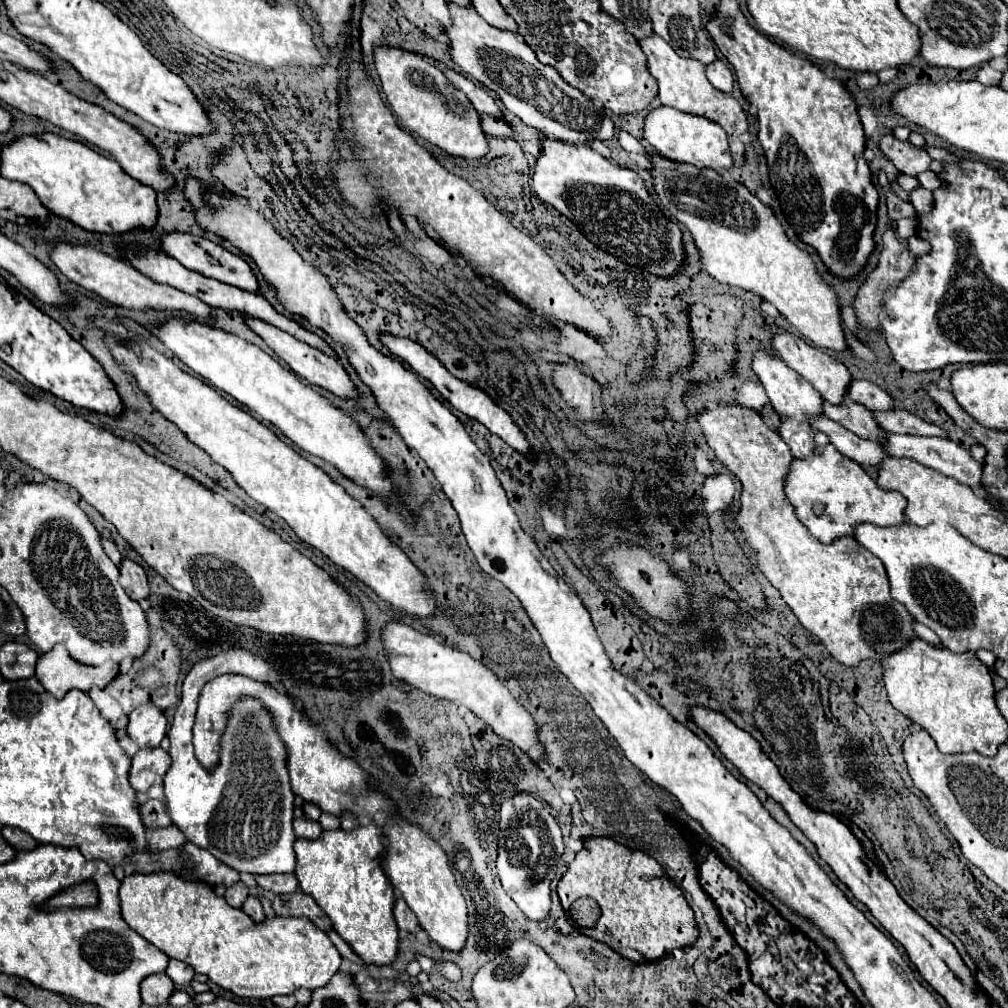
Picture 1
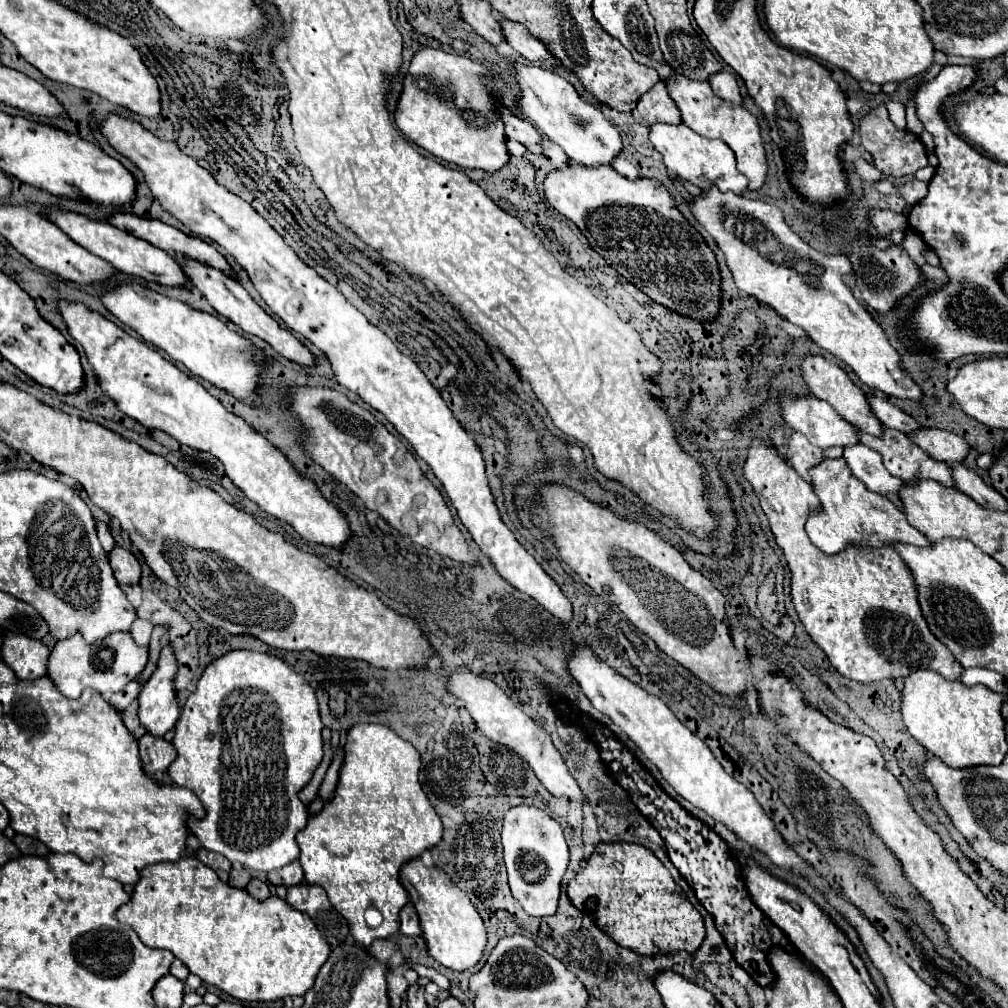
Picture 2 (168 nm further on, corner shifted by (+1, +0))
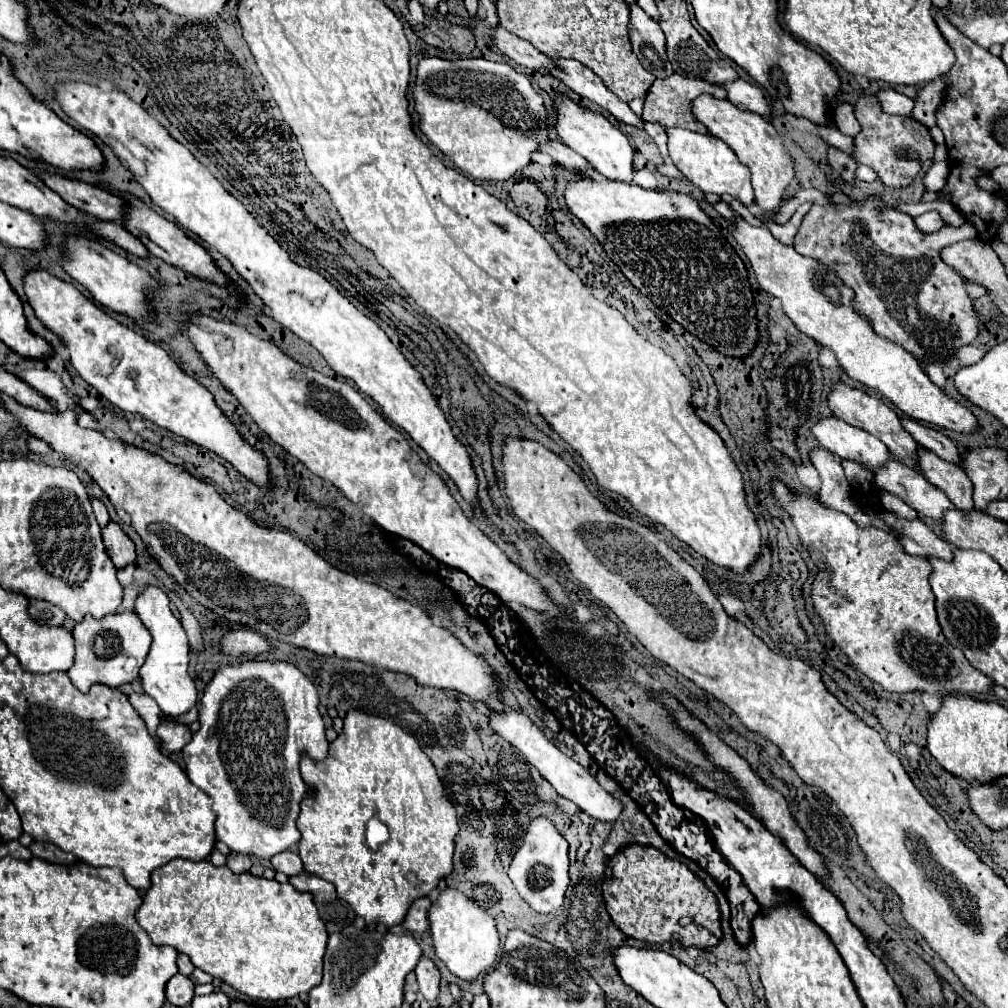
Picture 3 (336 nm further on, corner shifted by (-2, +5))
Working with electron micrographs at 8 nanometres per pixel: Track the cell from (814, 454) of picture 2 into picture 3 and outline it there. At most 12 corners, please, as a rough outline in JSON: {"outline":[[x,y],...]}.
{"outline":[[821,445],[809,453],[819,471],[819,501],[849,515],[871,521],[851,501],[851,485],[835,455]]}

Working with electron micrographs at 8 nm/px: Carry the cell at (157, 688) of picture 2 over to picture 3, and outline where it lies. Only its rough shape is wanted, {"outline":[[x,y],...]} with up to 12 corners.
{"outline":[[149,587],[135,611],[153,635],[139,671],[163,715],[197,703],[187,635],[167,595]]}

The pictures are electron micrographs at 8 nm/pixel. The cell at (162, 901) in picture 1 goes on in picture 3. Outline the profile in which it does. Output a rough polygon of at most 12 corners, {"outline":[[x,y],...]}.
{"outline":[[177,857],[137,923],[253,999],[321,983],[313,897]]}

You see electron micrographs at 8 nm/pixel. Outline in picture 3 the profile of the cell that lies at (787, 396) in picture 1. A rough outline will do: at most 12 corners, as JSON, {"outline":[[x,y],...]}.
{"outline":[[823,417],[815,439],[869,471],[891,455],[871,433]]}

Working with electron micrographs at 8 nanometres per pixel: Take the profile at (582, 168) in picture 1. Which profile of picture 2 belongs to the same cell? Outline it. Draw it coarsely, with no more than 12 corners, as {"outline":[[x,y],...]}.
{"outline":[[546,176],[548,202],[652,302],[714,322],[716,256],[658,180]]}

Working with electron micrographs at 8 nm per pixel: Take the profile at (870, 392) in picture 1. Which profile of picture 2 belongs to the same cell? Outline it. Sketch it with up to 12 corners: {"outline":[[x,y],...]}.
{"outline":[[870,396],[874,414],[886,428],[904,434],[920,430],[912,416],[888,400]]}

